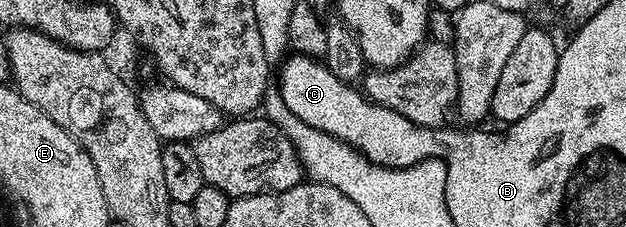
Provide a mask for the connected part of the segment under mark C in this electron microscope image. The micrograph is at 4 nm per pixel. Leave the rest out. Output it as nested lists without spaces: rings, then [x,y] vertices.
[[[292,53],[279,64],[278,70],[280,96],[294,117],[322,133],[330,133],[343,143],[349,143],[370,162],[383,167],[409,167],[411,163],[421,163],[429,158],[430,152],[440,151],[433,128],[414,125],[406,117],[396,115],[394,109],[372,102],[363,90],[334,77],[319,58]]]

